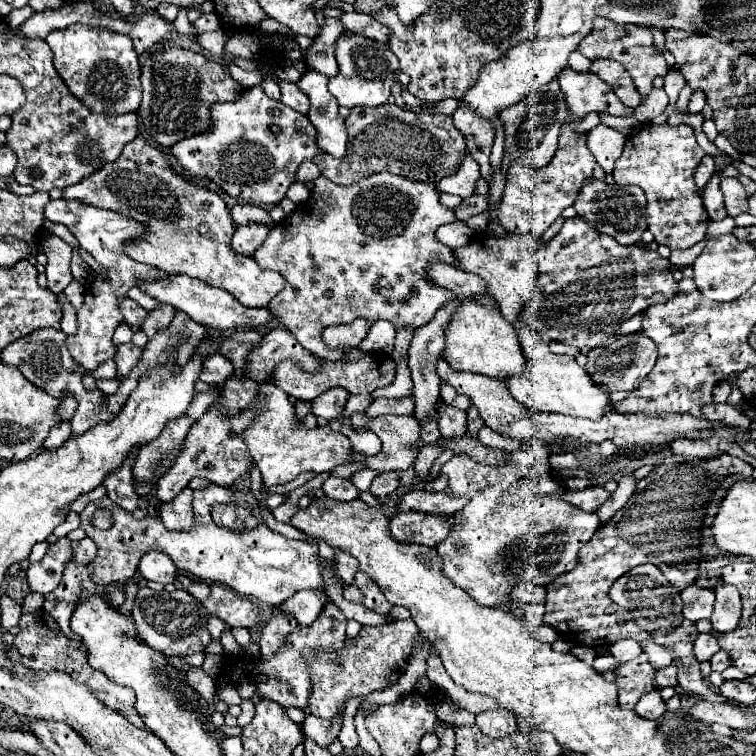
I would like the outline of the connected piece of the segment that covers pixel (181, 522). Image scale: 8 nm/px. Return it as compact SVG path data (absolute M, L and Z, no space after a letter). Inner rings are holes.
M184 488L172 502L160 506L160 518L168 530L188 530L194 524L192 490Z

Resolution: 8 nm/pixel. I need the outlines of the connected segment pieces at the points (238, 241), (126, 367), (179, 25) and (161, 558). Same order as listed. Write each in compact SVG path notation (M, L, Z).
M244 224L244 226L238 226L234 238L232 238L232 248L234 252L238 254L246 254L246 256L252 256L254 250L266 240L270 232L270 226L268 224Z
M118 344L116 346L116 356L114 356L114 362L116 362L116 368L122 376L126 376L138 362L142 354L142 348L134 346L134 344Z
M184 7L180 8L178 16L173 22L173 24L179 33L186 35L191 39L194 38L194 34L192 31L193 26L188 20L186 8Z
M150 550L140 560L140 574L146 580L154 580L160 584L172 584L176 580L176 566L174 562L160 550Z

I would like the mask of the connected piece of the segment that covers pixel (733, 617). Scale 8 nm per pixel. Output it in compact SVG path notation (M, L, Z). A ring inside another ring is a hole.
M720 580L716 586L716 604L714 604L714 612L710 616L712 628L716 632L732 632L738 622L740 622L740 594L736 590L736 586Z

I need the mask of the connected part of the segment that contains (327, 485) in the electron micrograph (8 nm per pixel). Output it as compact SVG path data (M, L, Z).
M328 476L322 484L322 490L328 498L338 502L350 502L356 498L356 486L350 480L338 476Z

